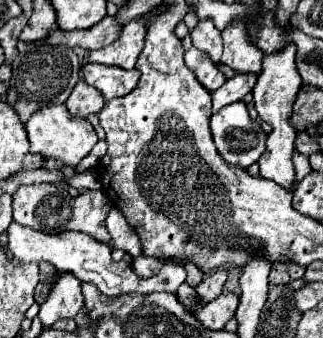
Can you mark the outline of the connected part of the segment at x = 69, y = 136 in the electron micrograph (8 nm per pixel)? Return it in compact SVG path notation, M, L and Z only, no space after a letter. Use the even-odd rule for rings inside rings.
M50 105L50 107L36 111L26 123L26 133L28 133L30 147L34 153L40 153L44 159L56 159L58 163L72 167L72 169L76 169L76 165L98 143L98 135L94 127L86 119L70 115L66 105Z

